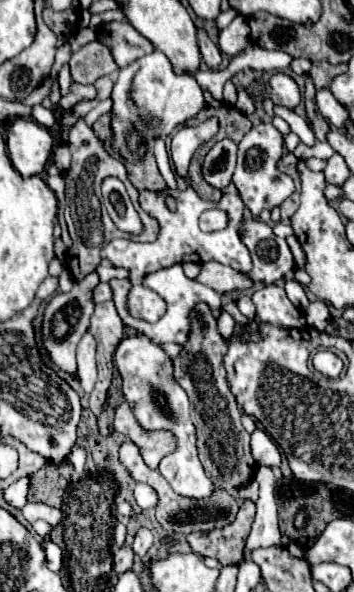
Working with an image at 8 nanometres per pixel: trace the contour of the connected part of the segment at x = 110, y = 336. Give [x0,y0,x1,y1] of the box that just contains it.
[90,306,124,416]

